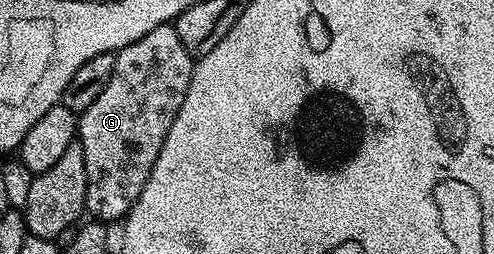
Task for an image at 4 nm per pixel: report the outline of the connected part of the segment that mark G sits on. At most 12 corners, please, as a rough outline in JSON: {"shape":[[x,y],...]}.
{"shape":[[172,24],[115,51],[78,118],[84,209],[119,223],[190,88]]}

